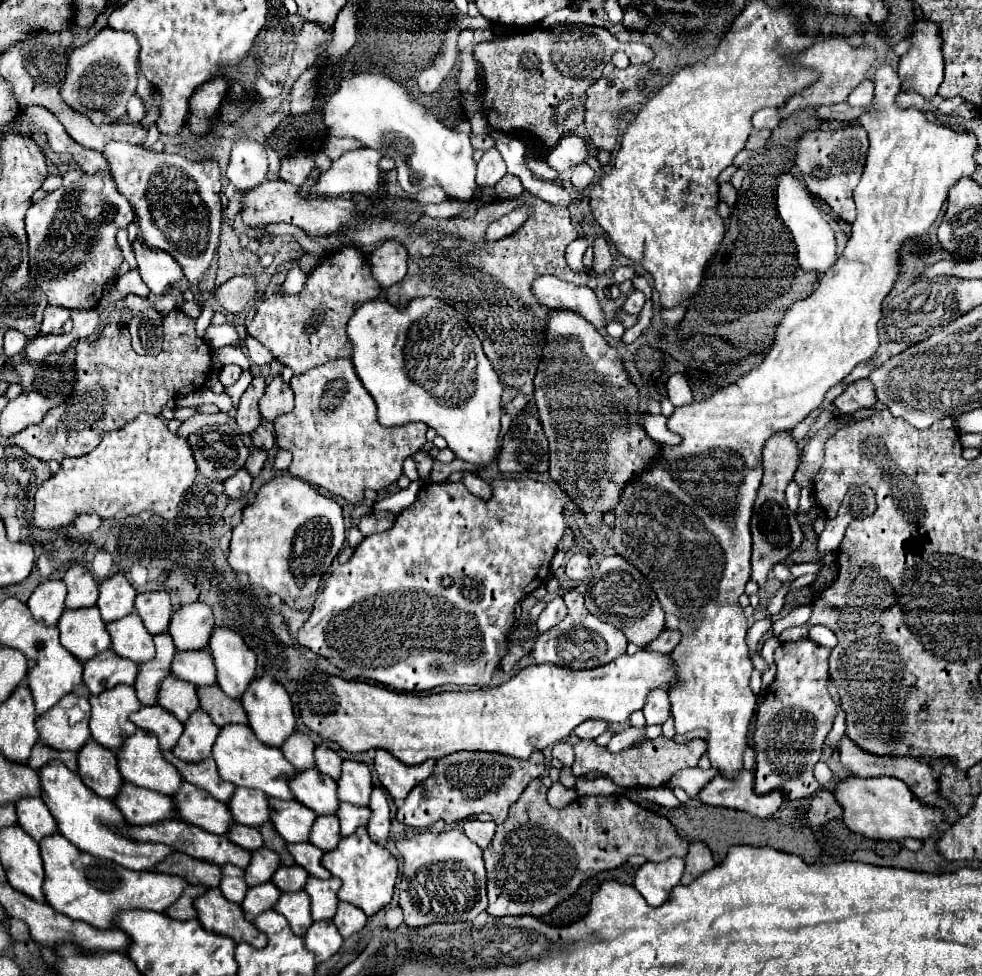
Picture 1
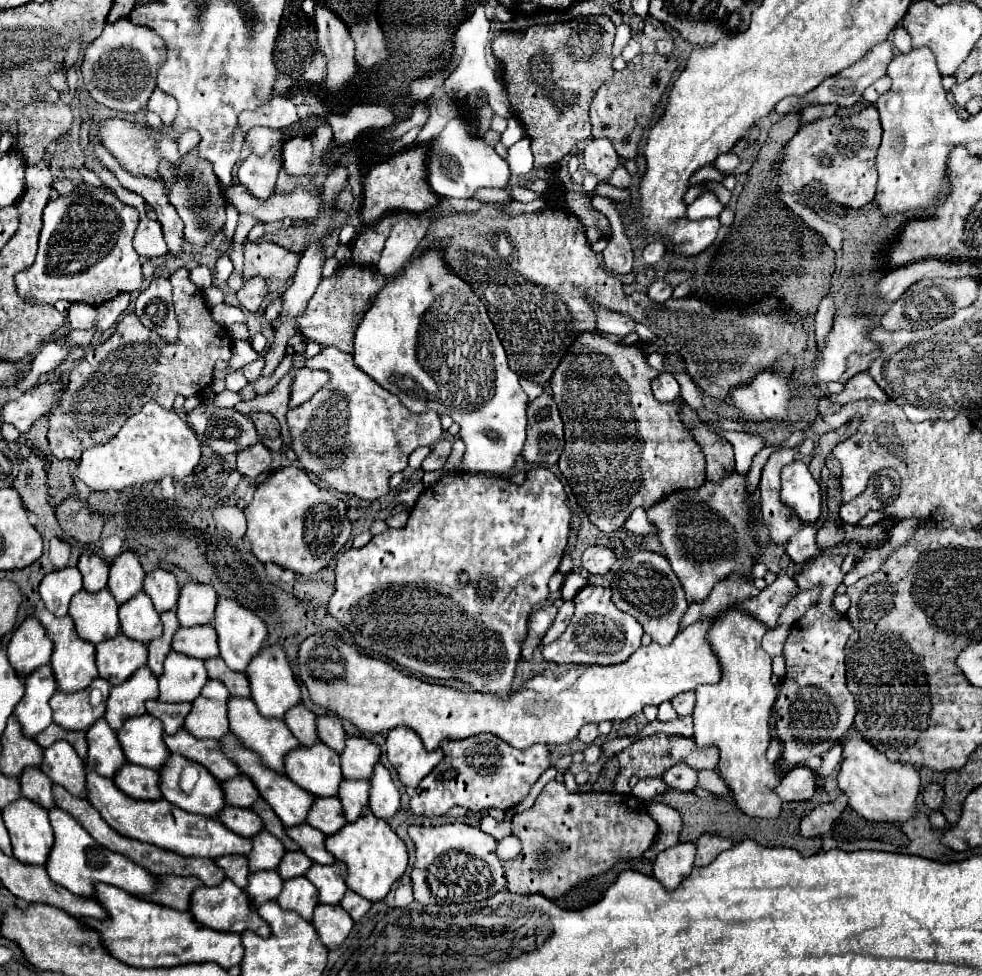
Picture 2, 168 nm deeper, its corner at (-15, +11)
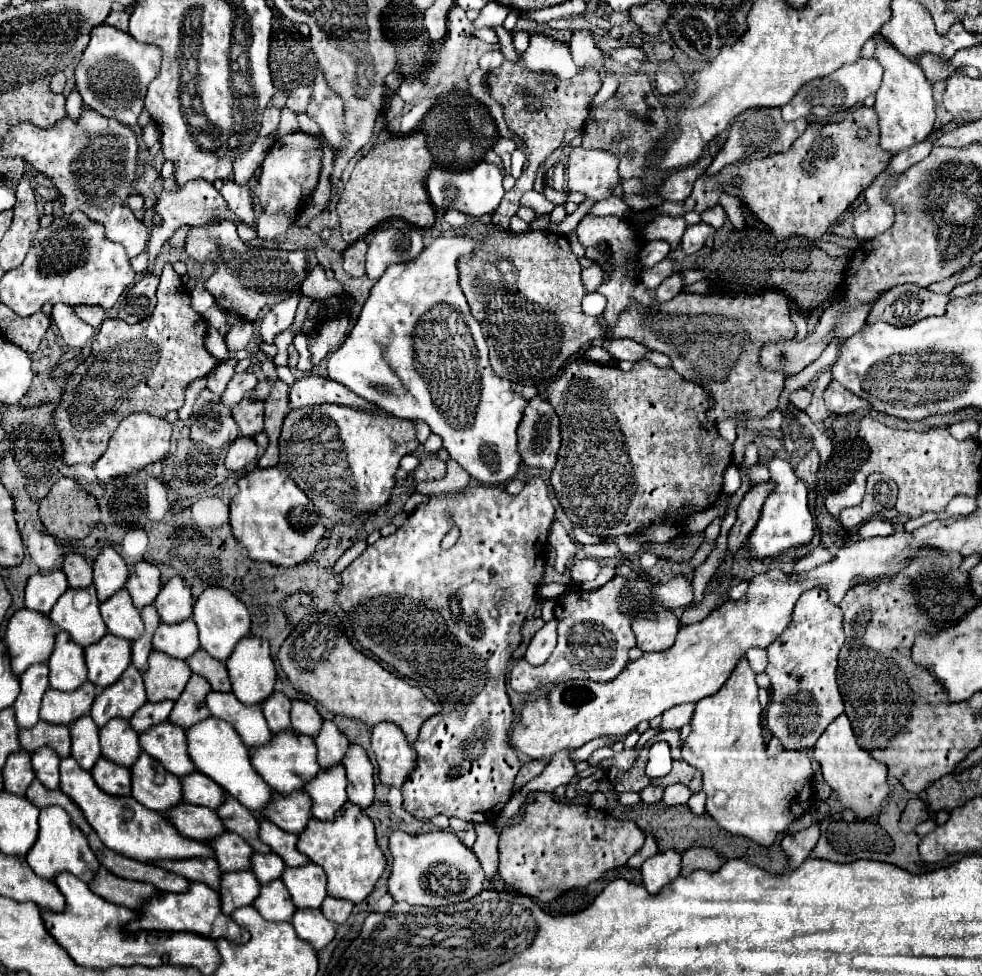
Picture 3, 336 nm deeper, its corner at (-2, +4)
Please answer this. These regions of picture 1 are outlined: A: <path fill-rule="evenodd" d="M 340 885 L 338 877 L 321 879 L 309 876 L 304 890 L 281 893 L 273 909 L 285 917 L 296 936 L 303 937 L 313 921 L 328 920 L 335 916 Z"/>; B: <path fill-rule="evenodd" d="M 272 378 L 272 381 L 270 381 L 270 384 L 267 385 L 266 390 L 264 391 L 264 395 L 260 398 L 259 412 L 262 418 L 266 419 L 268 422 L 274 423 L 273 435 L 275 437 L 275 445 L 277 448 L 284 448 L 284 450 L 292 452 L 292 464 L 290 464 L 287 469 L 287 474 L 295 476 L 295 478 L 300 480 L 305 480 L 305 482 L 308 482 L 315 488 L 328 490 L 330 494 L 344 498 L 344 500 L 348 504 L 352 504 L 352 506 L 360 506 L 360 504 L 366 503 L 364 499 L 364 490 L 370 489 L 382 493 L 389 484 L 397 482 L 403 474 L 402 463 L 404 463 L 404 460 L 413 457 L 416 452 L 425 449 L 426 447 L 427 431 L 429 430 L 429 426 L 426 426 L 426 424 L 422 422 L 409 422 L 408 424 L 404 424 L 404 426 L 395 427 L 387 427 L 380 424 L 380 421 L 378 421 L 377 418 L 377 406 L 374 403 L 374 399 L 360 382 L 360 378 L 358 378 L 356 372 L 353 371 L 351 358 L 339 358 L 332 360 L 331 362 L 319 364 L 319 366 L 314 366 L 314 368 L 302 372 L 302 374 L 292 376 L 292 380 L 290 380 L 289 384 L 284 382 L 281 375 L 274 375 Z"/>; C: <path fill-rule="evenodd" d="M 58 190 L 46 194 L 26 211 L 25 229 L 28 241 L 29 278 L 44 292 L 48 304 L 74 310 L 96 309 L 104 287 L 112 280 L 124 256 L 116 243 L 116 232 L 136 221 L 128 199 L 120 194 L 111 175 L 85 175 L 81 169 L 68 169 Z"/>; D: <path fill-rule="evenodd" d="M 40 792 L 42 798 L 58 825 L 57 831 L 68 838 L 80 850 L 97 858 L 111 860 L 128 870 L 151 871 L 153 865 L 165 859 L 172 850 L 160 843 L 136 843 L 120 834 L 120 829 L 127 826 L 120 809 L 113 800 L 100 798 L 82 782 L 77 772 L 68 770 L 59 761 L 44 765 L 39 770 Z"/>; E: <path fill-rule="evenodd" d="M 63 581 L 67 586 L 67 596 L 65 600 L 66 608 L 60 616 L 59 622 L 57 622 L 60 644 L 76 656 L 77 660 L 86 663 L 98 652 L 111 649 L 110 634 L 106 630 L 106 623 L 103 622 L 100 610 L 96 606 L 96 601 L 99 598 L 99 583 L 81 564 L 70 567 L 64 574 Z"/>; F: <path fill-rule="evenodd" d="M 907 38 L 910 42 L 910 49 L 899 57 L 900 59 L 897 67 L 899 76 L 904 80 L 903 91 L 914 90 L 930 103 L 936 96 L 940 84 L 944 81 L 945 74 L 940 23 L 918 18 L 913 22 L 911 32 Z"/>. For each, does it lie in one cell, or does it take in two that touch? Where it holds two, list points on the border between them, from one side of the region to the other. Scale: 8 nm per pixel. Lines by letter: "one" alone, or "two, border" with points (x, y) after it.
A: two, border (304, 889), (310, 901), (310, 915), (313, 920)
B: two, border (289, 383), (294, 396), (293, 408), (288, 413), (278, 415), (273, 422)
C: one
D: one
E: two, border (95, 605), (80, 607), (66, 608)
F: one

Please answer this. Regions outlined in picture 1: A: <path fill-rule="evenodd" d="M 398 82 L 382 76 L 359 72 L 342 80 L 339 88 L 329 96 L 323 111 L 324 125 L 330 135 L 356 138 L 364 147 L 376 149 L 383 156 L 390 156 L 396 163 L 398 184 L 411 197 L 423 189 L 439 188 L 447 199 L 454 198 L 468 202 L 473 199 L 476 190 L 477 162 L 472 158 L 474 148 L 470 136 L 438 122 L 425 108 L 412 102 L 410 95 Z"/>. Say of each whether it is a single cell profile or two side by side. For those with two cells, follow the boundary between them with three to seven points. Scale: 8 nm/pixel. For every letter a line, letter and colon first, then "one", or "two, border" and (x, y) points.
A: one

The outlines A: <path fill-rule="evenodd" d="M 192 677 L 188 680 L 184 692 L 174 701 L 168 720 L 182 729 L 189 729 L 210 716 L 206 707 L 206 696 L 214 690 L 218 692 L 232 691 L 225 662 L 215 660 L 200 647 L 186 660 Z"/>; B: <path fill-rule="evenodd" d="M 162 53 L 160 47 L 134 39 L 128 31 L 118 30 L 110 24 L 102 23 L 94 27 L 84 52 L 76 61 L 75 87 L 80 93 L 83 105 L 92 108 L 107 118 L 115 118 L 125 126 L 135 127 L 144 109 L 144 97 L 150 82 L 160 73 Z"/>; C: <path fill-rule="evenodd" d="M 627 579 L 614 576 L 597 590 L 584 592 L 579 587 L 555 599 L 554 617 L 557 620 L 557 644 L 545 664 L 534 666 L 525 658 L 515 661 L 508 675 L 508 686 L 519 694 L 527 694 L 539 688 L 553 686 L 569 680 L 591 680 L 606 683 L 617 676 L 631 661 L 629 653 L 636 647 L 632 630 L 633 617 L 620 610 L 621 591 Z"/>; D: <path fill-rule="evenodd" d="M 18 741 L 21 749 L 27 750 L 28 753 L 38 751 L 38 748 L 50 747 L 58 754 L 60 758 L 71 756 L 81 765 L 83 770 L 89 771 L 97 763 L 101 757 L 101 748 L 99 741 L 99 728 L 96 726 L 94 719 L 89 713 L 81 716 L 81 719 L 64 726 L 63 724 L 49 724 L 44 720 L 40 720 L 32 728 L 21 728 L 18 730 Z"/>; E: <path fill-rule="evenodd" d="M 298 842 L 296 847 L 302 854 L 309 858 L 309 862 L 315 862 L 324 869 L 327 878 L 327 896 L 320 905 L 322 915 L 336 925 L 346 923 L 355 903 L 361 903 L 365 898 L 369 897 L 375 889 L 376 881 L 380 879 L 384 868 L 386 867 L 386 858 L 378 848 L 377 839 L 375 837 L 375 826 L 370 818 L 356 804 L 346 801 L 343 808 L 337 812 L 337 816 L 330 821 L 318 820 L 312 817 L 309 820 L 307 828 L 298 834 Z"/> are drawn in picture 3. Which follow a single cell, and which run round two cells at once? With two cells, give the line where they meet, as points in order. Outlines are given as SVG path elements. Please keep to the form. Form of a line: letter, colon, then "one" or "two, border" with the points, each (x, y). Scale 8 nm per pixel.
A: two, border (192, 673), (201, 675), (212, 689)
B: one
C: one
D: two, border (69, 726), (70, 740), (71, 754)
E: two, border (327, 895), (341, 897), (354, 903)

